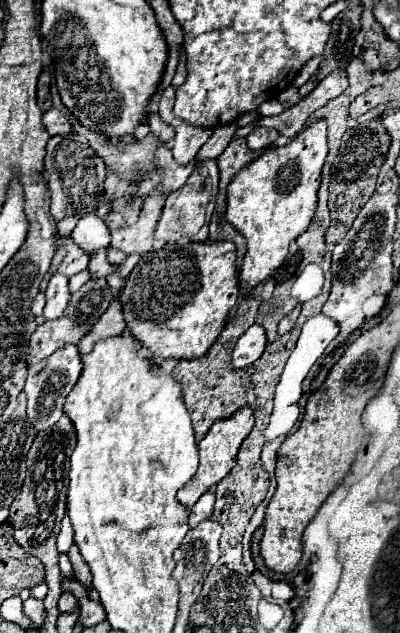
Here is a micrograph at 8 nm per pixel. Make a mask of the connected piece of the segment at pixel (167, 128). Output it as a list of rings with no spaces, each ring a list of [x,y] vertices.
[[[156,113],[148,117],[148,125],[150,125],[152,133],[154,133],[156,137],[160,137],[163,142],[172,143],[172,141],[174,141],[174,135],[176,135],[174,127],[172,127],[172,125],[168,125],[168,123],[164,123]]]

